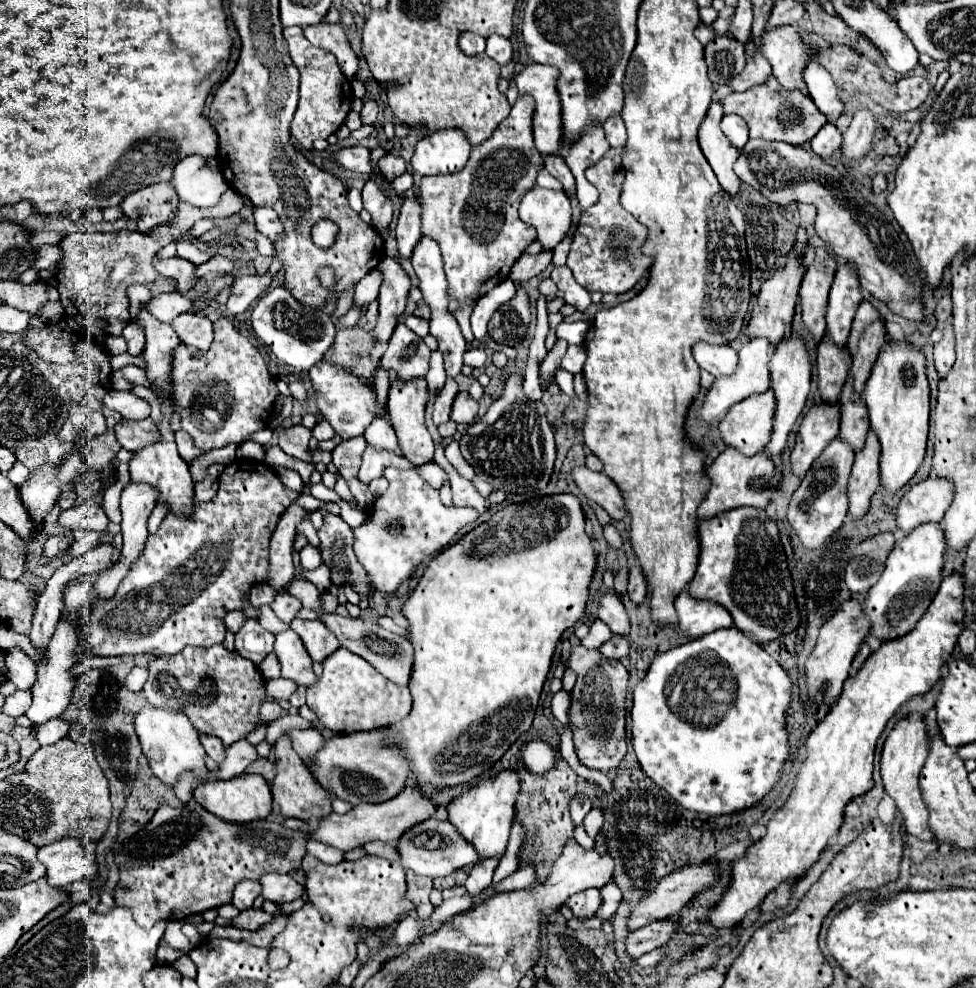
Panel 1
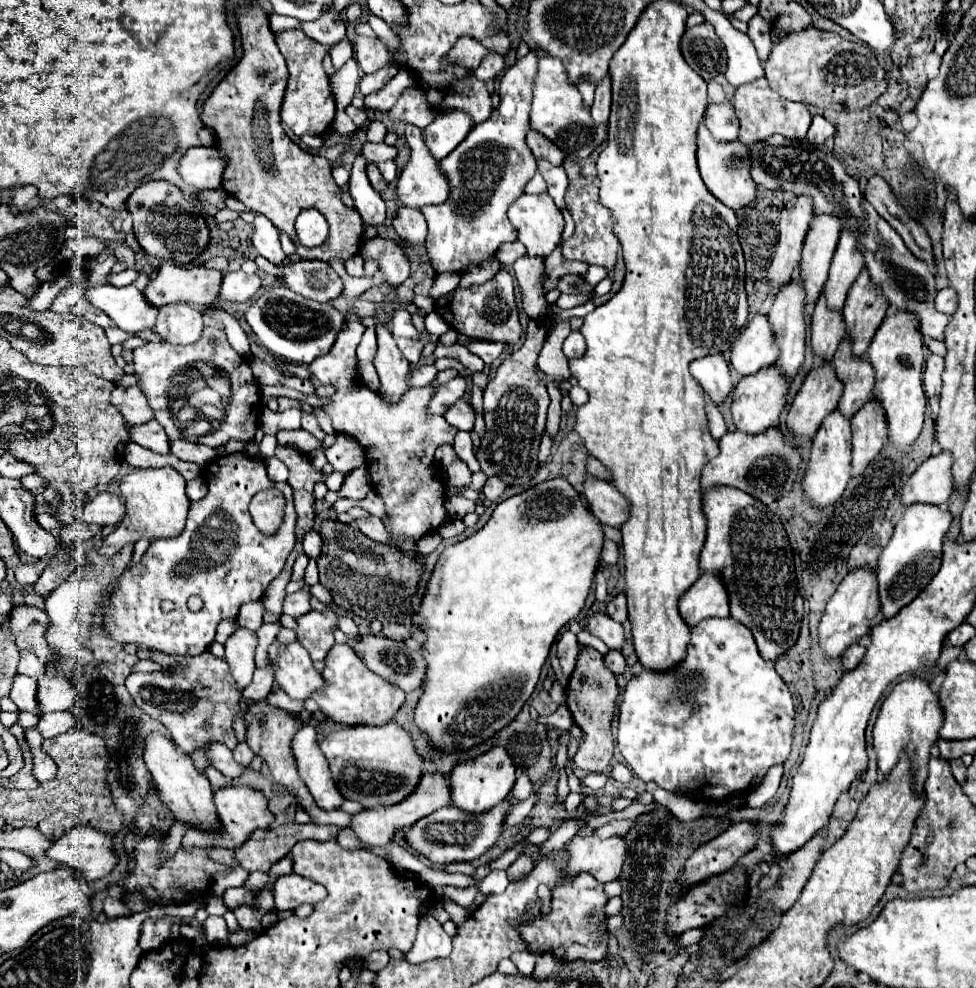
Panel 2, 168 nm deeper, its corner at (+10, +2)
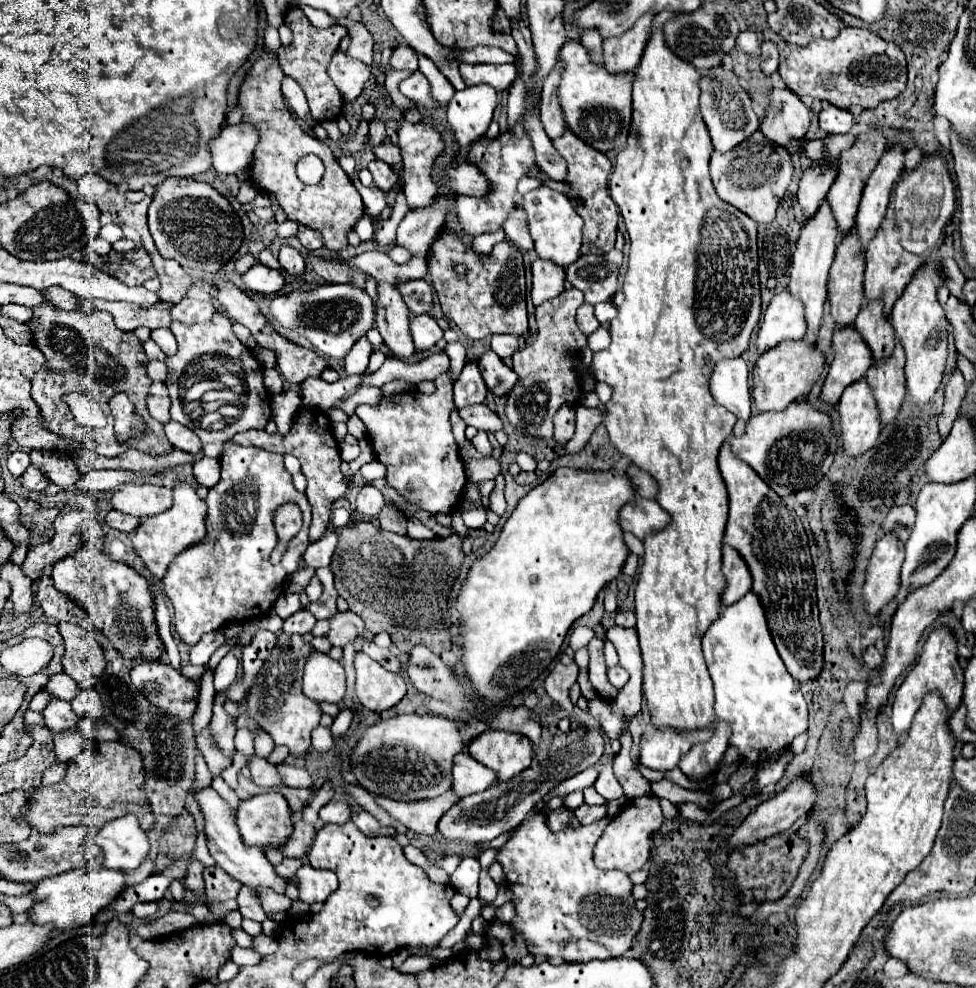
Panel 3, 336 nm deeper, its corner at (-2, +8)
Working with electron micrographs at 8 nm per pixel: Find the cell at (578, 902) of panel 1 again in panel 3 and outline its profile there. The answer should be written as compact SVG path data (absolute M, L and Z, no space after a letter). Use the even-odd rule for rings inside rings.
M530 814L496 856L504 866L508 888L514 892L516 918L510 924L524 934L530 954L542 954L562 962L590 962L618 958L630 950L632 938L638 934L642 922L642 914L634 908L634 898L630 894L632 882L628 874L618 870L600 870L592 860L592 848L608 822L610 818L602 818L590 826L580 826L578 830L566 828L554 834L540 814Z

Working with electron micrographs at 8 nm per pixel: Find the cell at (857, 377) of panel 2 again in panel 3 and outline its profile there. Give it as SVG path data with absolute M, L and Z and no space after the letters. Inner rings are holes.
M870 302L870 304L866 304L860 310L860 314L856 316L854 328L864 338L864 342L868 344L868 348L872 352L874 366L880 360L892 356L892 350L896 346L894 328L890 326L890 322L882 314L882 302Z

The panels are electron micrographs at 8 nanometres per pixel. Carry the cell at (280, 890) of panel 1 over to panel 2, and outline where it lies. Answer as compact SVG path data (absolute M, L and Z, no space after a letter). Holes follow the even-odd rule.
M296 872L280 876L274 882L276 910L296 910L302 904L316 904L326 898L326 888Z

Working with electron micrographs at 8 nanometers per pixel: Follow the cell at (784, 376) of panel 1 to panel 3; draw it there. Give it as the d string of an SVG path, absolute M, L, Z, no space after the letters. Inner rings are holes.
M824 202L820 206L820 210L816 212L816 218L810 218L808 224L800 230L800 238L798 238L798 246L796 252L792 256L792 266L790 266L790 284L788 284L788 292L794 298L800 298L800 302L804 304L804 318L806 318L806 336L804 340L808 344L816 342L816 334L820 328L820 320L822 320L822 308L826 302L826 280L828 280L828 270L832 266L834 260L834 250L836 250L836 222L834 216L830 212L830 206Z

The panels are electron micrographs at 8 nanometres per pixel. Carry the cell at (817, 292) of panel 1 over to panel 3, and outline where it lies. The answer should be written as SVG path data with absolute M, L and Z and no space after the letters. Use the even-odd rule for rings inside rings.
M868 132L868 134L860 134L852 146L852 150L846 150L840 158L840 172L836 176L836 182L832 184L832 190L828 192L828 204L830 210L834 214L836 220L836 228L838 228L838 236L842 238L842 234L848 234L854 226L856 220L856 212L858 212L858 204L864 192L864 186L876 166L876 162L882 158L882 154L886 152L886 140L880 132Z

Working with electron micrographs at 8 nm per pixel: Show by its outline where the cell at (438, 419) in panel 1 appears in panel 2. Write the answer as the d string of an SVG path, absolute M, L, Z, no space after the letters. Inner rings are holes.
M456 376L450 382L436 386L436 394L428 406L430 412L432 414L446 414L448 408L466 394L466 388L468 388L468 384L466 384L464 376Z

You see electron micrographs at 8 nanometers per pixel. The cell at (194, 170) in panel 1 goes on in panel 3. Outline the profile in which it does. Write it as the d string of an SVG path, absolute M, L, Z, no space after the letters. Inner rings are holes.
M248 124L222 128L222 132L216 138L212 138L212 142L208 142L214 170L218 174L236 174L240 170L246 170L256 144L258 132Z

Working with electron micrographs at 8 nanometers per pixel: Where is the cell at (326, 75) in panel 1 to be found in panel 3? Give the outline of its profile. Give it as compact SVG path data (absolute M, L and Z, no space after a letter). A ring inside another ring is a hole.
M290 8L284 16L284 22L292 28L294 32L294 40L290 46L282 46L278 50L278 58L280 58L280 64L284 68L284 74L294 78L306 98L308 98L308 106L310 106L310 116L314 118L314 122L326 122L326 120L336 120L342 106L344 106L344 100L342 100L342 94L338 92L338 88L334 86L332 78L328 76L328 64L334 56L334 52L338 50L340 46L340 40L344 38L346 34L346 28L344 26L332 26L332 28L326 28L326 30L316 30L308 18L304 18L304 12L300 8Z

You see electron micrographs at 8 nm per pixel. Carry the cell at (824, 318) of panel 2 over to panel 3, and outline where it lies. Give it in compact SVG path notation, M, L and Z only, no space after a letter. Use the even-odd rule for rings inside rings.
M846 234L838 246L836 246L836 258L830 268L830 278L828 278L828 302L832 310L832 318L838 328L852 326L854 318L858 316L862 304L864 304L864 290L862 290L862 278L864 278L864 256L860 254L860 244L854 234Z

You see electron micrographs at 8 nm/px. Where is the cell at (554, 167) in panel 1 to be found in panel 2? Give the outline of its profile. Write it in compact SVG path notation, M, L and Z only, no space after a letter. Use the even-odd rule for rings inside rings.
M528 130L526 140L528 140L528 146L536 158L546 158L556 166L562 164L566 154L556 144L552 144L552 140L548 140L546 136L540 136L540 132L536 132L536 130Z

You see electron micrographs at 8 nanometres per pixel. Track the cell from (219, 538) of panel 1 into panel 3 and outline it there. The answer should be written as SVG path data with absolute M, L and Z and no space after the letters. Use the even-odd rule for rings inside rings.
M226 442L220 464L220 482L212 486L206 496L206 538L184 548L182 554L170 562L166 578L162 580L164 592L176 612L174 630L188 646L198 644L204 634L220 630L232 620L252 620L268 612L284 592L286 578L298 570L298 560L310 544L310 504L306 496L294 488L280 454ZM284 502L296 502L300 506L304 524L292 538L280 564L272 564L270 552L278 544L272 512Z

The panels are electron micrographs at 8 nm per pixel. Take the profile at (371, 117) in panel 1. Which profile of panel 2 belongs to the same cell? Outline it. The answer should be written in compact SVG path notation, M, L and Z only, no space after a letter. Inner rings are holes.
M392 62L392 64L384 66L384 68L380 68L378 72L364 76L364 78L360 80L360 84L358 84L358 86L360 86L360 90L362 90L362 94L372 94L372 92L376 92L376 90L384 88L384 86L388 84L388 80L390 80L392 76L396 76L398 68L400 68L400 64Z

